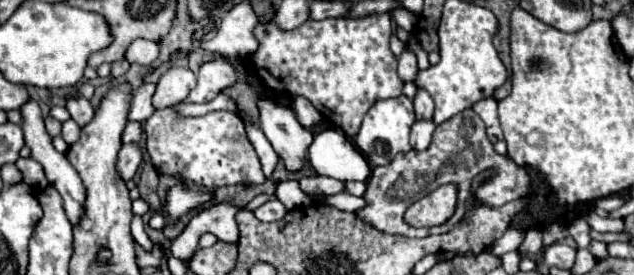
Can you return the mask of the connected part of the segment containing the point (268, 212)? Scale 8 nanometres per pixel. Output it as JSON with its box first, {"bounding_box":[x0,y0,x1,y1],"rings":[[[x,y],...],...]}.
{"bounding_box":[255,199,287,221],"rings":[[[271,199],[271,201],[263,203],[259,209],[255,209],[255,217],[261,221],[279,221],[285,217],[285,213],[287,213],[287,209],[279,199]]]}

